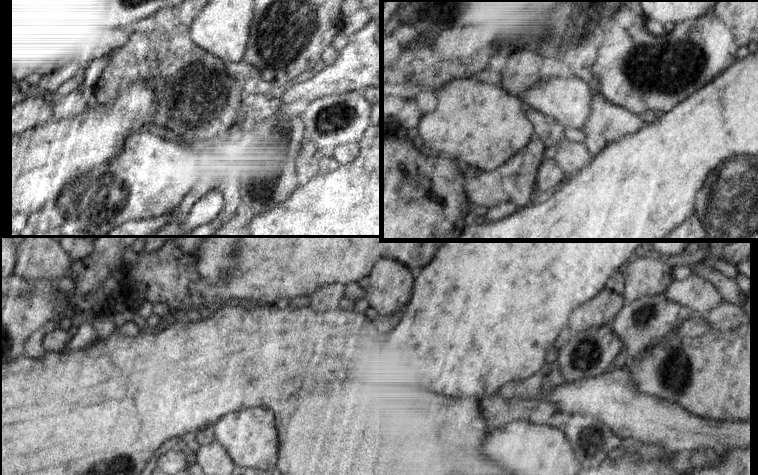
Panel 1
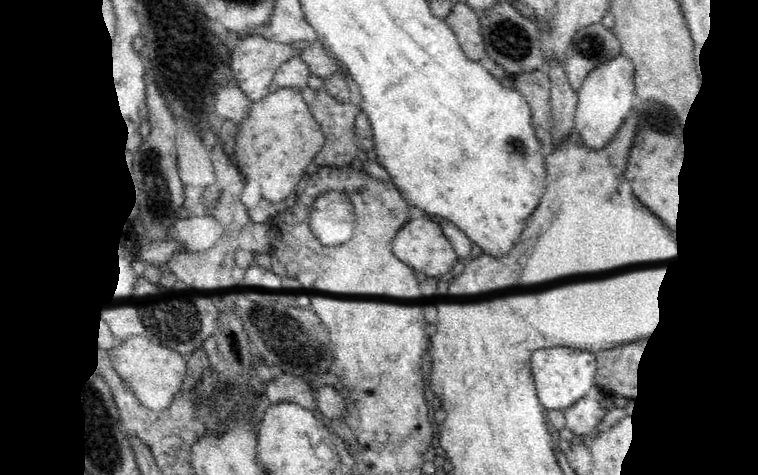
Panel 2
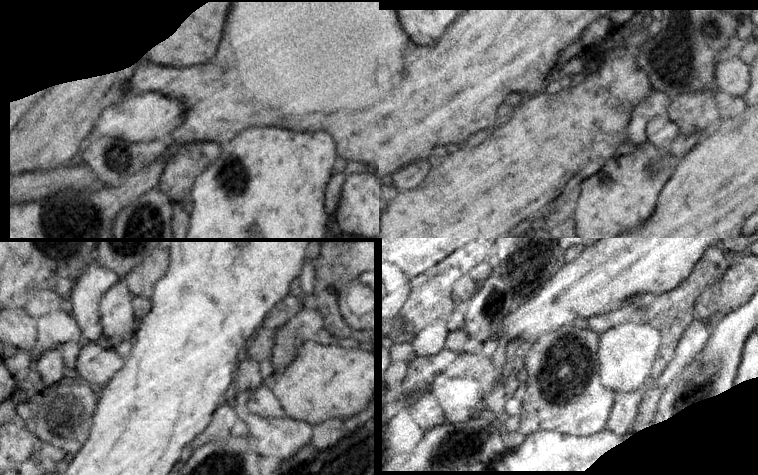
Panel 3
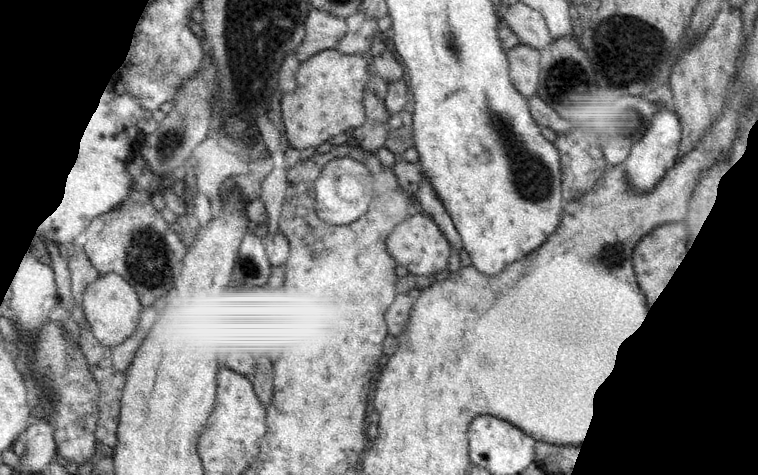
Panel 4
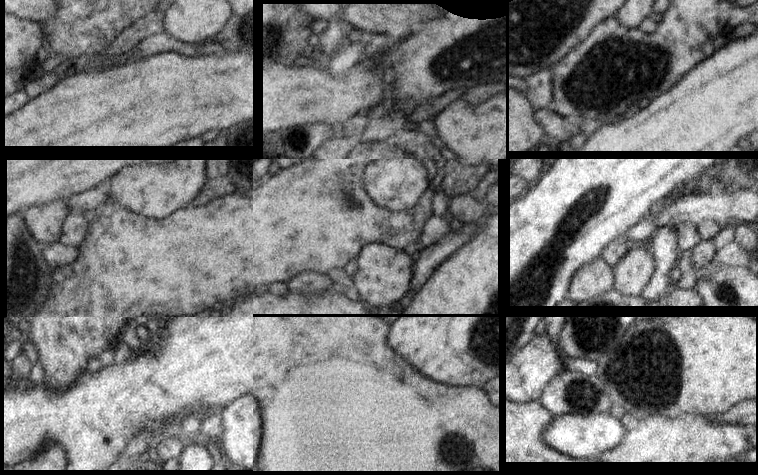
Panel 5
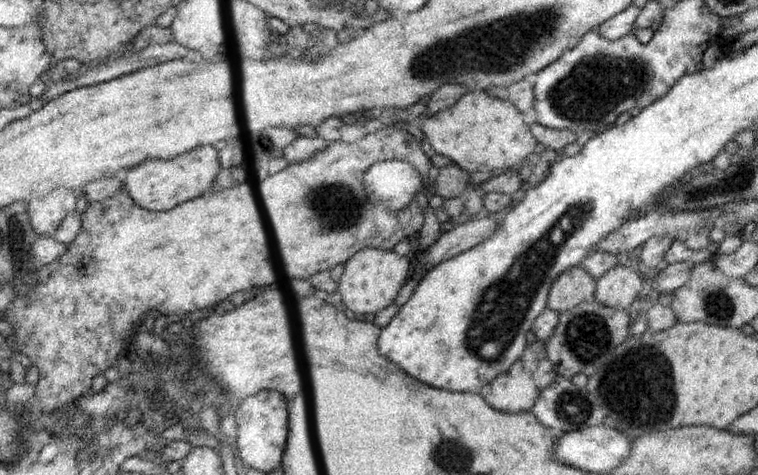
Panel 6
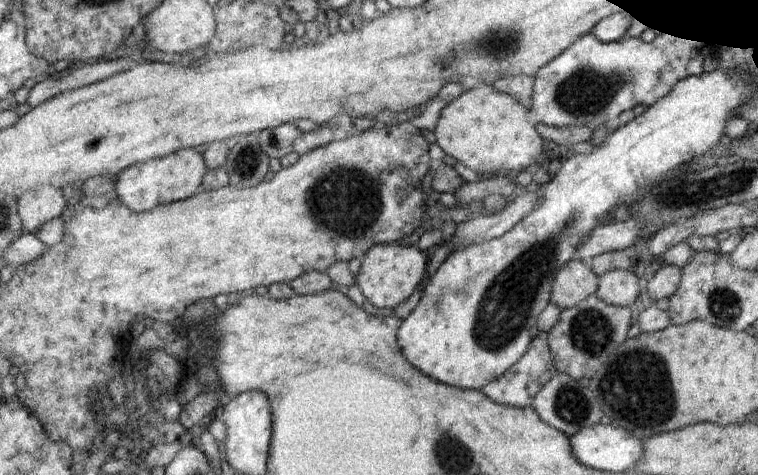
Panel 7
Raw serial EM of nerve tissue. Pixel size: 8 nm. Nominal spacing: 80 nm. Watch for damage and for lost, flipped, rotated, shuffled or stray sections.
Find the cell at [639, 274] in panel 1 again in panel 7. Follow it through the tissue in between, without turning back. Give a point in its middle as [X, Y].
[620, 288]

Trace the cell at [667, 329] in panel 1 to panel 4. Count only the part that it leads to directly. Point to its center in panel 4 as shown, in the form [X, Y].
[555, 8]

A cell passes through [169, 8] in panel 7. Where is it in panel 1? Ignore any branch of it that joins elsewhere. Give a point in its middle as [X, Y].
[222, 28]

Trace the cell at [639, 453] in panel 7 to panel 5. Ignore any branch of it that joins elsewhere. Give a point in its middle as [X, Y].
[579, 437]

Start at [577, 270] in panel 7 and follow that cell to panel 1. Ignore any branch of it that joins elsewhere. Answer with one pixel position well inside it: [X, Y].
[601, 312]

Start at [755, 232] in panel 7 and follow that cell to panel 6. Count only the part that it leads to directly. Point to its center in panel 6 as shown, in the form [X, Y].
[745, 260]

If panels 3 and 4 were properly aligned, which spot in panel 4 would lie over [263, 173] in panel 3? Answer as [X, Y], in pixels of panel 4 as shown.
[516, 205]

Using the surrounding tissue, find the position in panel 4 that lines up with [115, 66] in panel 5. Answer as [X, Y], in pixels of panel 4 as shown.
[119, 410]

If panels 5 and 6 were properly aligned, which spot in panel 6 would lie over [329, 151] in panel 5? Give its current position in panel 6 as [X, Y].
[305, 151]

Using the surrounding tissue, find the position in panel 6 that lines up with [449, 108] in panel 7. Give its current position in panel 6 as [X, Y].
[439, 111]

